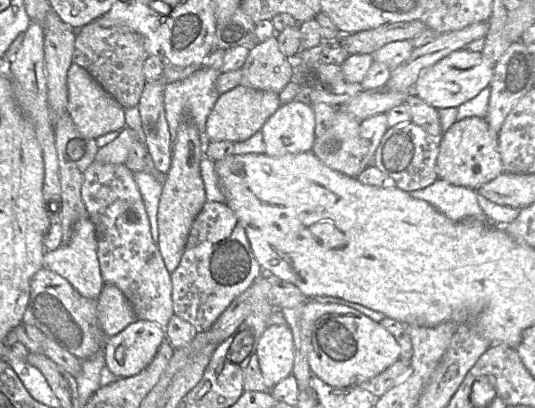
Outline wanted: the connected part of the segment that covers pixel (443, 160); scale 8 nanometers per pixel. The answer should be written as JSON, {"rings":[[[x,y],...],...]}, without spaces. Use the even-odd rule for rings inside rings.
{"rings":[[[469,117],[456,121],[439,141],[436,160],[438,178],[456,186],[477,189],[499,176],[503,170],[498,138],[483,117]]]}

